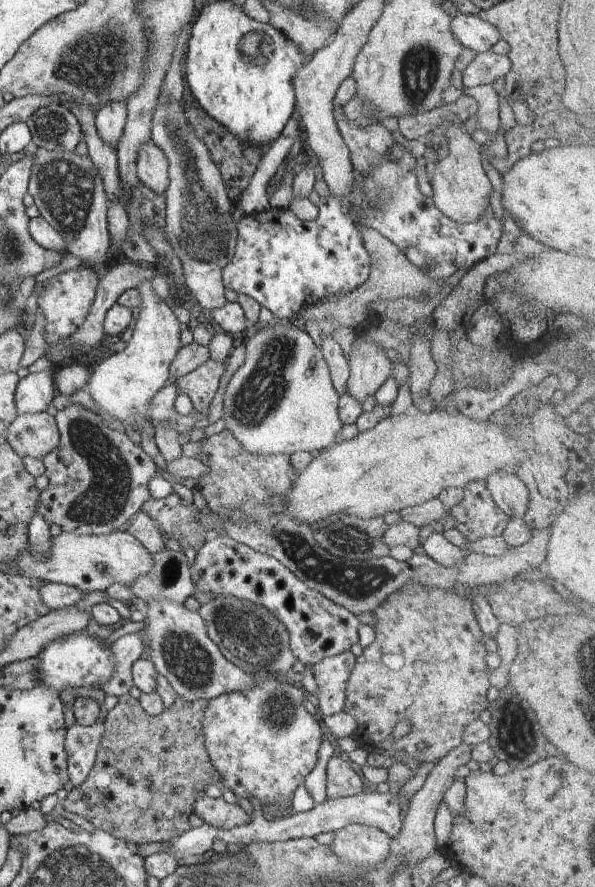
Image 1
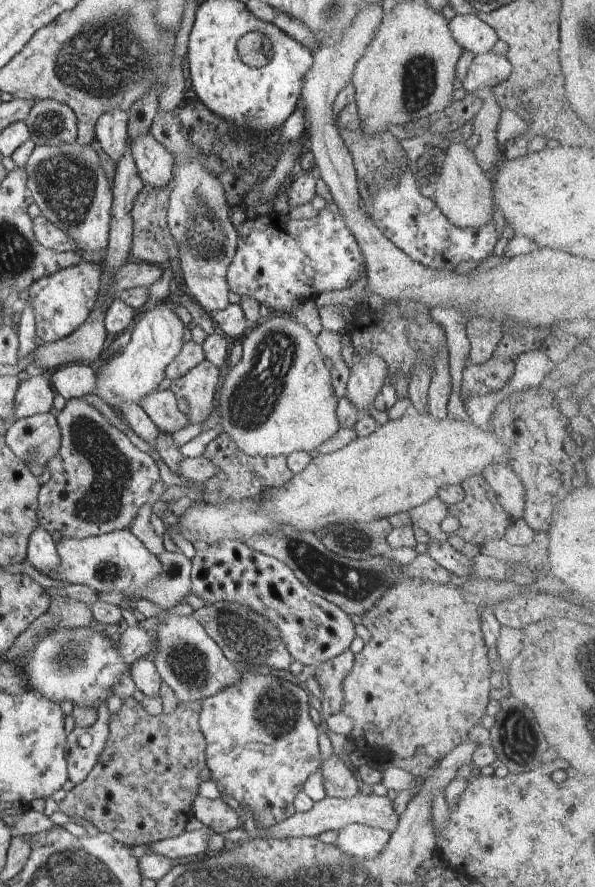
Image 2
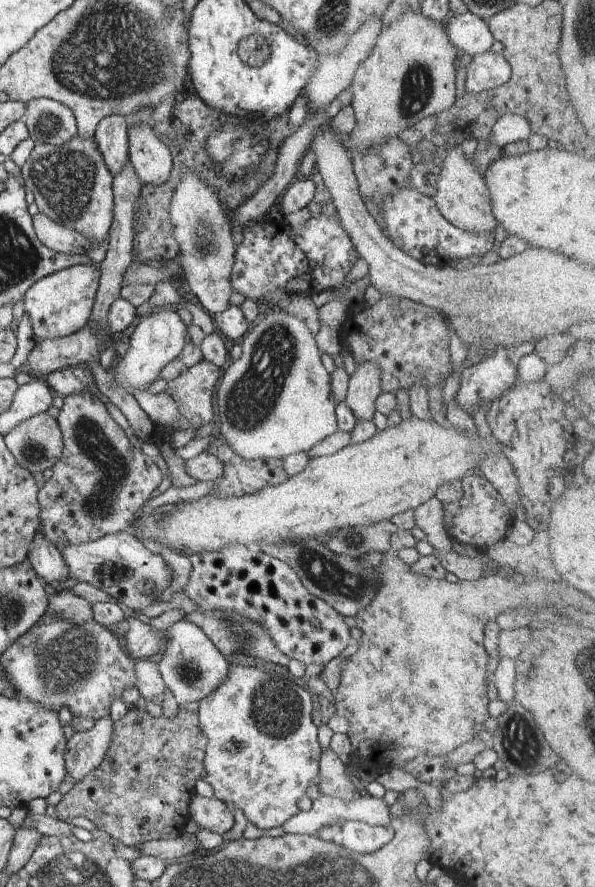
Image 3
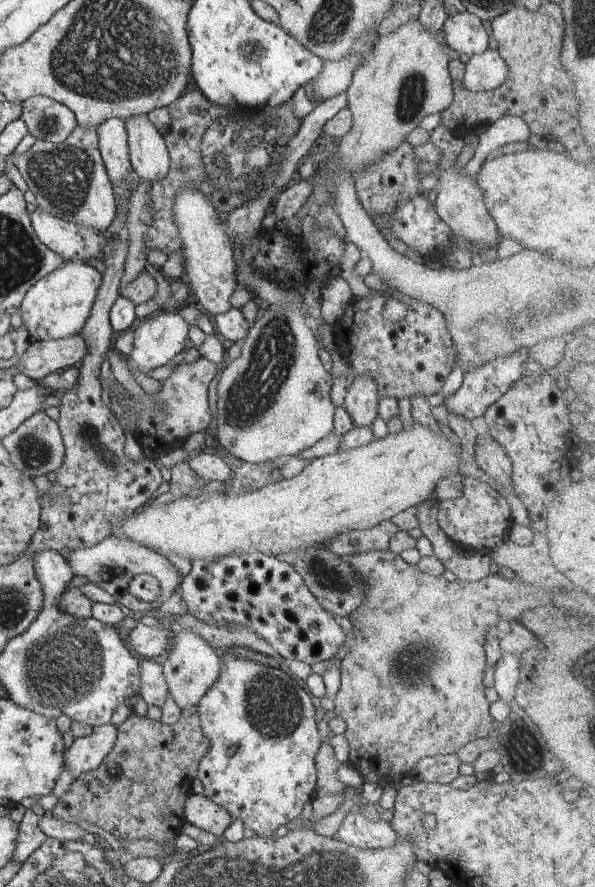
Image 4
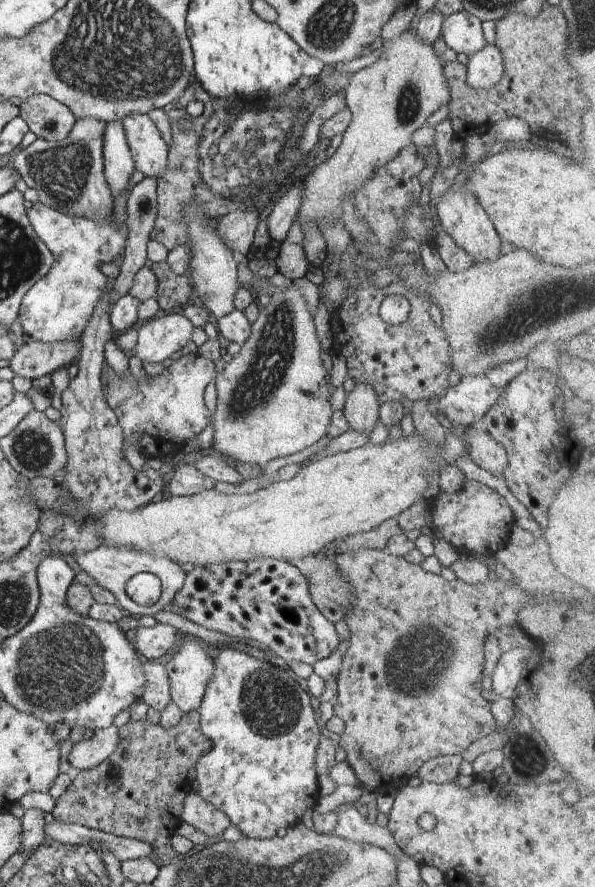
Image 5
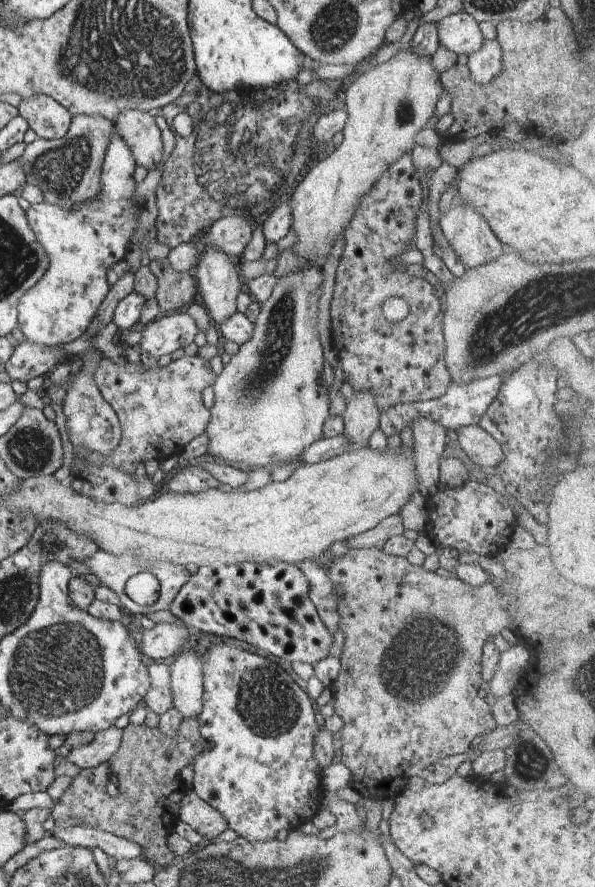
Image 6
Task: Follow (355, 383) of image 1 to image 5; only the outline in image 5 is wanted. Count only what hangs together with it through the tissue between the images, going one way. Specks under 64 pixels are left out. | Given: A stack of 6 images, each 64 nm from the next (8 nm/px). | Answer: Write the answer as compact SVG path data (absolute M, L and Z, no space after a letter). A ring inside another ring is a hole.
M366 382L355 385L348 394L342 411L350 431L370 435L379 421L379 410L376 391Z

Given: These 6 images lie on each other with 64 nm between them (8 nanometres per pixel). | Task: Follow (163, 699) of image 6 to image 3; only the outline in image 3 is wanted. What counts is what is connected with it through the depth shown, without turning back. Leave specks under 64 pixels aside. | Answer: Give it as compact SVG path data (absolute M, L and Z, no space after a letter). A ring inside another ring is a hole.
M138 658L135 661L137 688L141 696L150 702L161 704L164 693L168 690L163 681L158 663Z

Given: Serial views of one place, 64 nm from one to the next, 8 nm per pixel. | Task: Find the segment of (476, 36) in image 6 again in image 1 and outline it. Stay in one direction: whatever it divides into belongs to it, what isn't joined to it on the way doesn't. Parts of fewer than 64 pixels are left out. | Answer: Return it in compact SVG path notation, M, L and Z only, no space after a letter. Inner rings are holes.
M461 14L452 18L451 31L463 47L485 53L500 40L498 29L480 15Z

